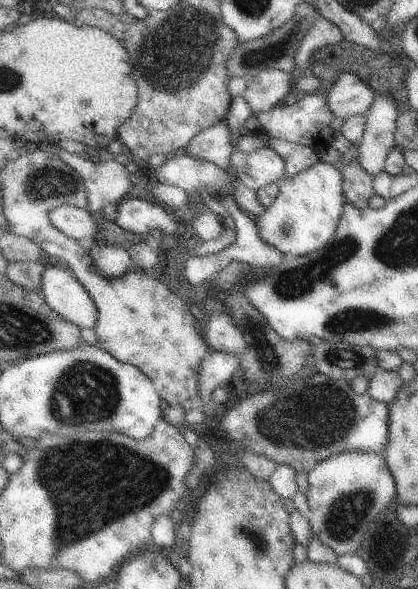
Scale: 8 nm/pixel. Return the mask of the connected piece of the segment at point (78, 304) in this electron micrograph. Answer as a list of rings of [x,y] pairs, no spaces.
[[[63,264],[47,267],[41,275],[38,290],[44,303],[67,322],[83,328],[94,328],[98,312],[87,289]]]

